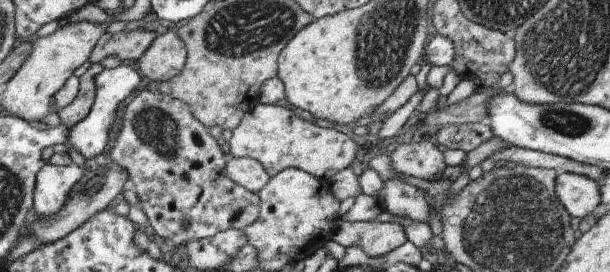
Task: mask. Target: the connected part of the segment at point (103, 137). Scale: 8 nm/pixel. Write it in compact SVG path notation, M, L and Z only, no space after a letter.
M120 64L113 69L104 69L98 77L95 97L89 113L79 122L67 128L67 143L74 147L74 150L82 156L84 160L94 158L106 148L108 142L108 132L114 124L114 116L122 100L140 84L140 74L129 64Z

